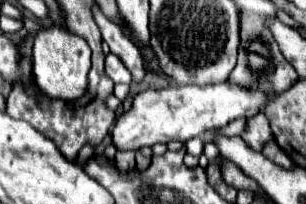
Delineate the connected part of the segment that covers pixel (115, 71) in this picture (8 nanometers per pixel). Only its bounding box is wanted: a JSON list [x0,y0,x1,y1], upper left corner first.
[105,53,131,83]

